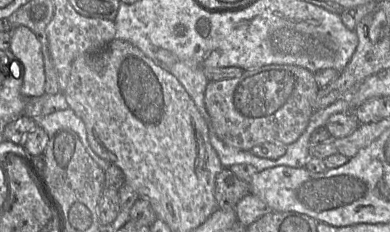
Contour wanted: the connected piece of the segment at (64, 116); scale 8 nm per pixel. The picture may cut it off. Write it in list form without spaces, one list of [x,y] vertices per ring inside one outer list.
[[[71,108],[55,111],[35,120],[37,120],[37,126],[43,128],[49,137],[53,136],[58,130],[63,128],[73,130],[79,136],[87,153],[101,169],[106,171],[111,165],[110,162],[104,160],[92,150],[87,138],[85,124]]]

